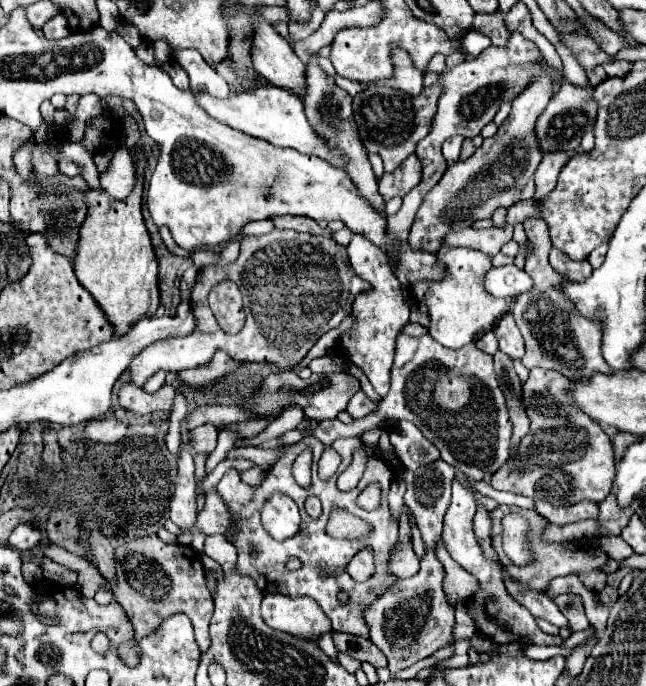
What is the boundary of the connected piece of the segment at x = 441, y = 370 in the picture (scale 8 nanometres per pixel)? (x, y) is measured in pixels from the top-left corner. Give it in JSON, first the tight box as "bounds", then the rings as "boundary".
{"bounds":[311,334,511,482],"boundary":[[[401,334],[391,368],[391,390],[379,402],[377,412],[353,424],[343,424],[339,418],[323,420],[311,434],[329,446],[341,436],[361,436],[385,418],[413,422],[437,446],[447,464],[453,464],[475,482],[489,478],[509,460],[511,420],[505,412],[505,396],[493,372],[493,356],[475,346],[449,350],[429,334],[419,338]]]}

